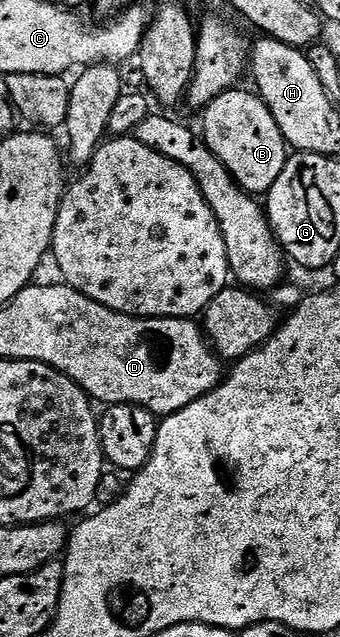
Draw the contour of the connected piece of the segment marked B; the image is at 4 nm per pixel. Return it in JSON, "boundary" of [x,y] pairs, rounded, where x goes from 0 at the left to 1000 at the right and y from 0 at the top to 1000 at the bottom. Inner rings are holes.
{"boundary":[[[703,135],[676,138],[626,154],[626,160],[615,160],[609,168],[594,171],[591,212],[615,235],[626,235],[638,248],[650,248],[650,254],[703,294],[762,311],[782,305],[826,276],[850,246],[850,228],[785,162],[747,143],[712,144],[709,140]]]}

